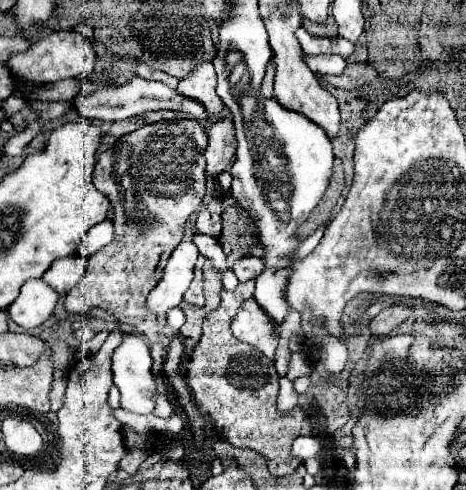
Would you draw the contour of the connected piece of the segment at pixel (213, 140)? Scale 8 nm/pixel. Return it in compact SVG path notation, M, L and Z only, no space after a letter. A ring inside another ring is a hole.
M224 118L208 130L208 150L206 150L206 176L220 176L236 154L234 124L230 118Z

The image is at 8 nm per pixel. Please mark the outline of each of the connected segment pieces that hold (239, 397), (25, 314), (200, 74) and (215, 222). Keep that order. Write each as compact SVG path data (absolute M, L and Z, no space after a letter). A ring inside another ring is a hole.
M252 280L240 282L232 292L220 292L220 306L206 314L202 338L192 352L192 358L184 362L184 368L192 396L200 404L200 412L212 418L218 436L238 448L252 448L264 454L272 474L290 474L302 464L302 458L292 456L292 442L300 436L304 412L294 408L288 416L282 416L276 410L278 374L274 360L268 360L268 356L254 346L238 342L230 332L234 312L238 310L240 302L252 298L252 292Z
M28 280L20 296L8 306L8 316L20 326L20 328L36 328L42 322L46 322L54 306L58 302L58 292L50 288L44 280Z
M212 62L198 64L188 78L180 80L178 92L186 98L200 102L206 108L208 120L218 120L224 110L224 102L216 94L216 72Z
M201 211L197 215L195 225L200 234L206 234L206 236L214 236L214 238L218 238L222 227L221 216L210 211Z

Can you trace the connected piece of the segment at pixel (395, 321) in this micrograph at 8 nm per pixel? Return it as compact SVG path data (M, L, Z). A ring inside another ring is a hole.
M408 305L385 308L370 322L370 330L374 330L374 336L388 336L409 317L409 314L410 307Z

